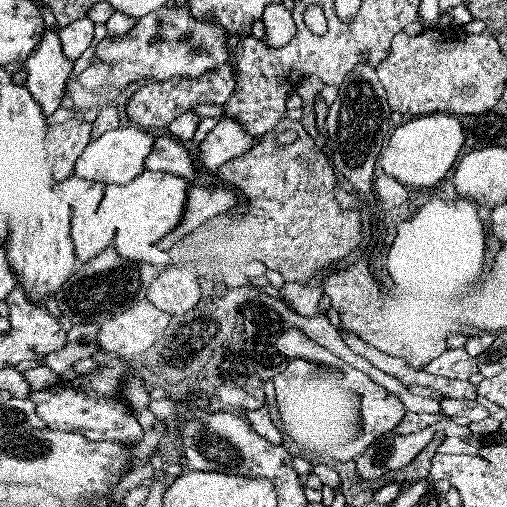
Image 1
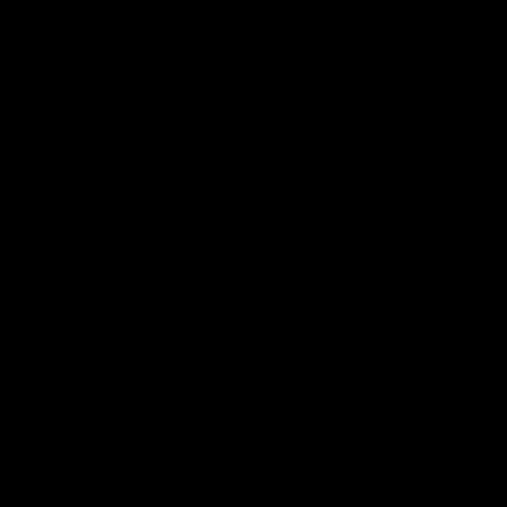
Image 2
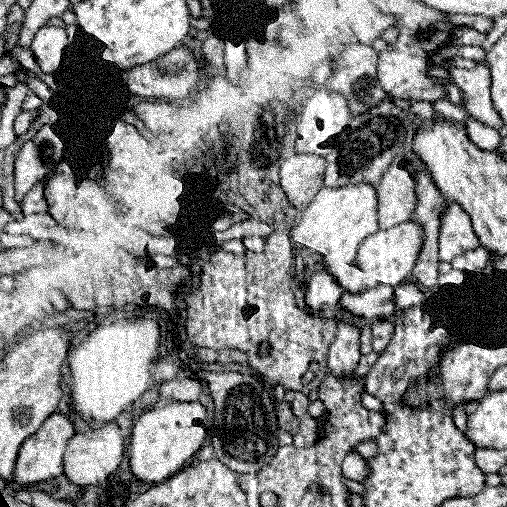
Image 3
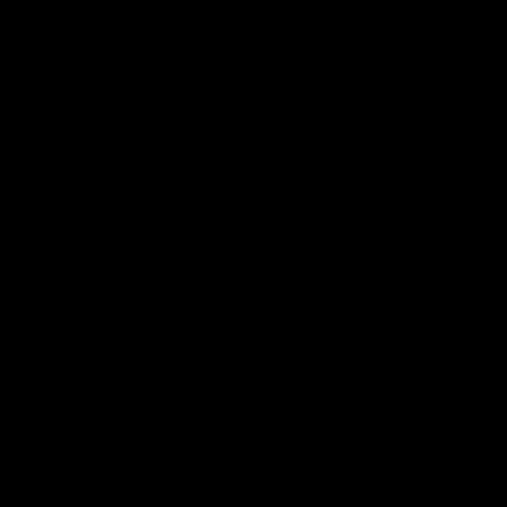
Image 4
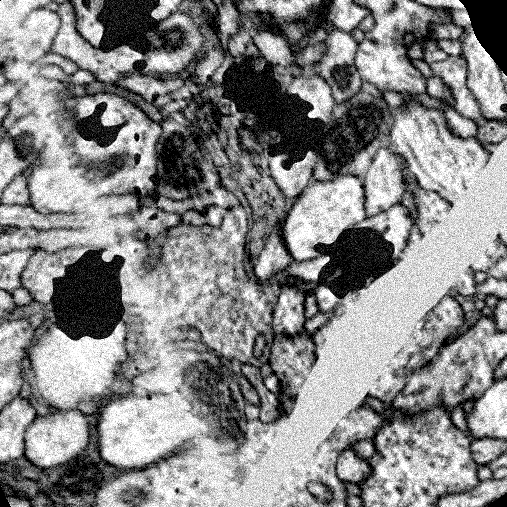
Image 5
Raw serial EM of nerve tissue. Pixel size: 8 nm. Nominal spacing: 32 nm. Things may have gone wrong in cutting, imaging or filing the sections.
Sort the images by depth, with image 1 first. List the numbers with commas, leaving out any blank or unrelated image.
1, 5, 3

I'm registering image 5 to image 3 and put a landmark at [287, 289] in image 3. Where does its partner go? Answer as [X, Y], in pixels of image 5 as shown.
[237, 262]

